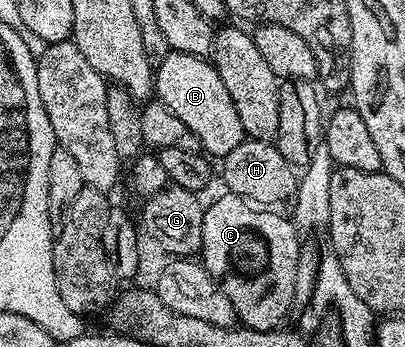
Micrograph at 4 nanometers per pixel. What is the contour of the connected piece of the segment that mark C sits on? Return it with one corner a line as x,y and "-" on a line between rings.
222,195
203,209
201,264
232,302
242,327
278,328
295,304
297,262
301,251
299,232
286,216
264,212
239,196

